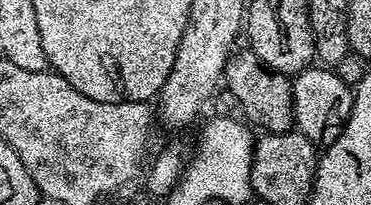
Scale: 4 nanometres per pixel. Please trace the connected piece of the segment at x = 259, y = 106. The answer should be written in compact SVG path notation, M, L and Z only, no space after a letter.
M249 48L239 49L226 61L224 86L230 89L232 97L242 109L241 117L251 127L268 134L288 134L295 129L294 124L294 84L287 75L265 66Z

